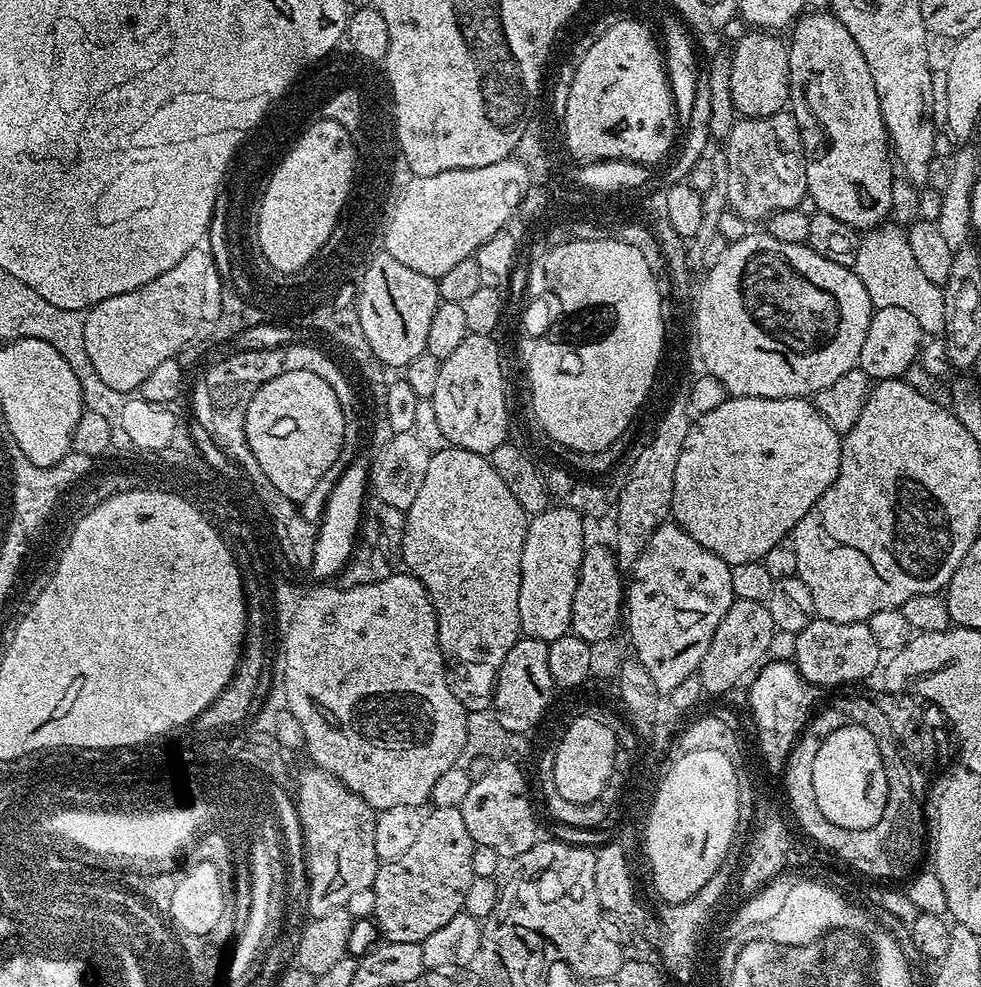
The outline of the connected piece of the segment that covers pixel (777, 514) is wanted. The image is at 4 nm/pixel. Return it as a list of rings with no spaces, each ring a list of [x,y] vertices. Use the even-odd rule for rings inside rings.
[[[732,396],[726,402],[722,402],[722,406],[718,406],[718,410],[710,410],[705,416],[699,417],[686,434],[685,444],[678,455],[677,469],[674,470],[671,515],[674,517],[675,523],[684,528],[686,534],[690,534],[690,538],[694,538],[694,542],[698,542],[702,546],[706,546],[706,550],[718,554],[718,558],[725,560],[729,566],[751,560],[763,561],[766,550],[770,550],[770,546],[774,546],[779,540],[785,539],[796,527],[797,522],[808,513],[810,506],[814,506],[818,502],[818,498],[822,498],[822,494],[826,494],[826,490],[834,482],[834,478],[838,478],[841,443],[841,433],[836,432],[834,426],[830,426],[830,422],[826,422],[826,418],[822,418],[822,414],[816,409],[816,405],[811,399],[799,396],[787,396],[786,398]]]

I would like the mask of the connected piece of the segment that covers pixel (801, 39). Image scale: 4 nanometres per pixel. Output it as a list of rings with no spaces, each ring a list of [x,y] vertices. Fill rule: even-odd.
[[[805,11],[791,25],[792,40],[788,44],[788,67],[793,73],[801,72],[808,79],[808,89],[804,96],[808,99],[808,108],[816,115],[818,123],[828,135],[828,149],[817,160],[808,160],[806,182],[808,196],[816,203],[821,212],[844,220],[857,230],[868,230],[879,225],[891,213],[891,186],[893,157],[890,155],[888,131],[882,118],[878,94],[874,90],[874,78],[870,78],[870,66],[862,58],[862,50],[854,42],[850,30],[831,11]]]

